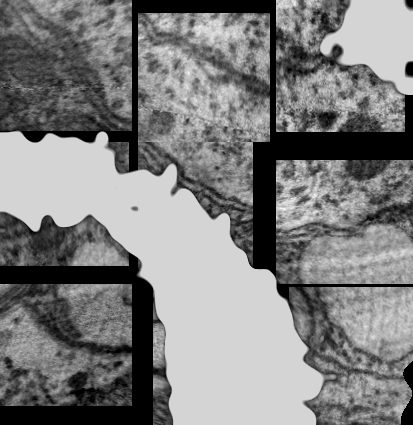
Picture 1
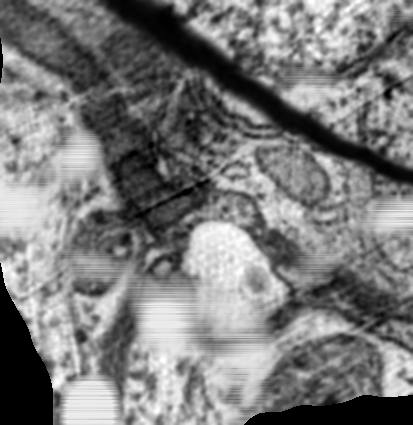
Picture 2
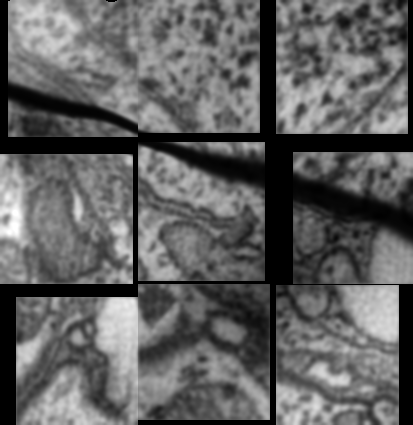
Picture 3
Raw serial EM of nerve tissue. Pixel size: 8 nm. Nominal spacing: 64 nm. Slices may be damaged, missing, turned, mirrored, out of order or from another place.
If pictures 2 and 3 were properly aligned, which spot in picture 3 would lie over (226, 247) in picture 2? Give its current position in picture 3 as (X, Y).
(129, 326)

